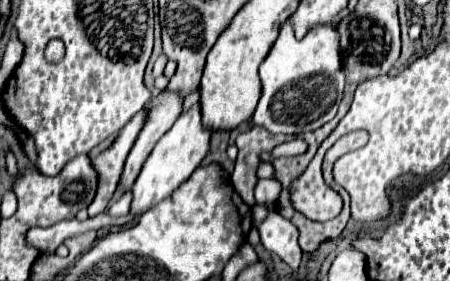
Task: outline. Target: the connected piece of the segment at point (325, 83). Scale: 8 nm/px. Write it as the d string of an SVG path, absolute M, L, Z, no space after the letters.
M286 21L280 27L280 35L268 57L260 65L260 79L262 97L254 111L254 125L260 125L270 133L298 135L320 129L324 123L332 121L346 83L336 27L318 25L318 29L310 29L310 33L298 41L290 21Z

